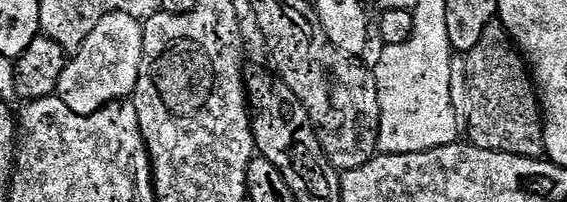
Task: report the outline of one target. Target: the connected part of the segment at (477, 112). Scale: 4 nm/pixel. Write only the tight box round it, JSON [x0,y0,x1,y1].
[463,20,546,159]

